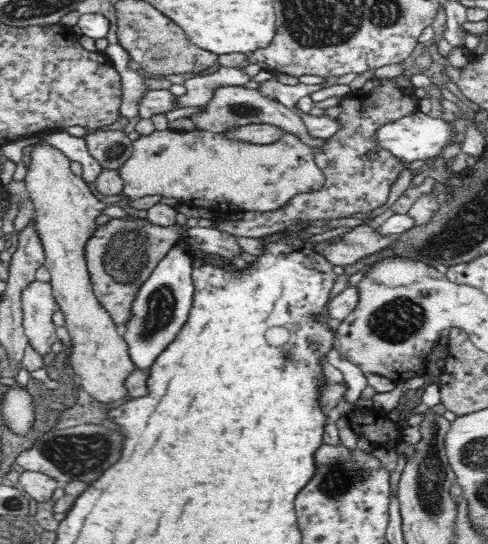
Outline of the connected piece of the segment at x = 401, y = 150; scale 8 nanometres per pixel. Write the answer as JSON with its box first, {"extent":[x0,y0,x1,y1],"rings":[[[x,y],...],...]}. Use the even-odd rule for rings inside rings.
{"extent":[373,110,453,169],"rings":[[[416,110],[415,113],[399,119],[390,124],[380,126],[373,138],[377,140],[380,149],[387,150],[391,156],[395,156],[406,169],[409,168],[414,160],[432,158],[437,154],[441,154],[450,143],[453,143],[450,141],[453,134],[451,125],[440,118],[433,118]]]}

